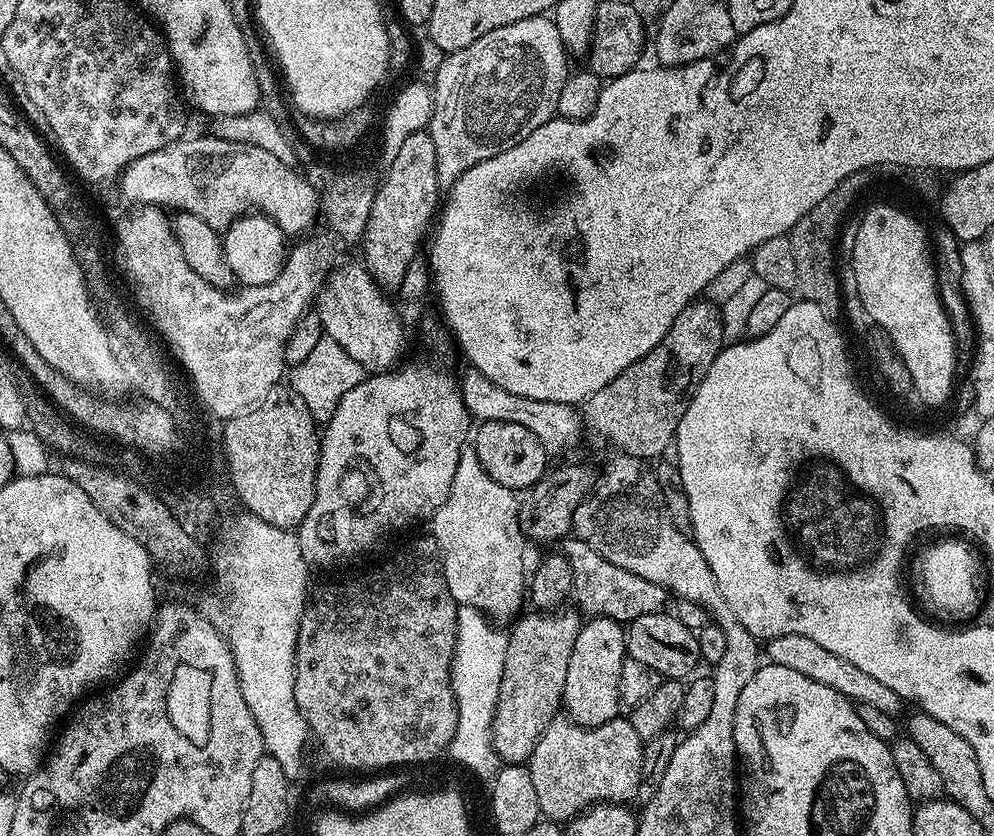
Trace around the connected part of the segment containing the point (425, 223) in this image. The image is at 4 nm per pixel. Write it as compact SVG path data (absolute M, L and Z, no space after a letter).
M411 132L387 167L388 173L384 181L379 181L364 227L362 264L380 288L396 290L403 282L411 260L421 251L426 233L437 219L438 205L442 200L442 189L435 173L435 146L430 132Z

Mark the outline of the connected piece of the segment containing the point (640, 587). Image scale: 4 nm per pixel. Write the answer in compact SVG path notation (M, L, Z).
M565 539L562 544L562 553L569 560L570 570L573 571L572 591L574 600L576 598L575 607L585 617L605 616L627 626L633 620L642 618L646 614L666 614L670 618L678 618L682 626L693 630L699 630L709 623L710 616L702 606L688 602L685 598L668 592L662 586L655 585L646 578L638 577L630 570L614 566L606 558L602 558L597 550L592 549L580 539Z

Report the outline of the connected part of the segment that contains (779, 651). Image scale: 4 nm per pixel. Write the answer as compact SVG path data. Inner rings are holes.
M782 634L767 641L766 660L770 664L787 666L789 670L798 670L798 674L806 674L806 678L814 678L814 682L822 682L822 686L830 686L830 690L838 690L838 694L842 694L853 703L875 706L878 710L882 710L882 714L890 714L894 717L901 715L902 701L898 694L894 694L894 690L890 690L890 686L878 682L878 678L865 674L859 666L854 666L854 662L846 662L846 658L838 658L838 654L818 646L818 642L805 638L803 634Z

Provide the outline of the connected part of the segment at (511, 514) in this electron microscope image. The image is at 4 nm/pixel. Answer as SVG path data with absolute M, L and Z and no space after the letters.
M465 450L460 456L450 494L430 518L431 524L434 544L444 565L446 586L457 605L470 606L496 622L511 621L526 604L526 537L520 529L517 493L494 482L482 462L478 462L475 451Z

